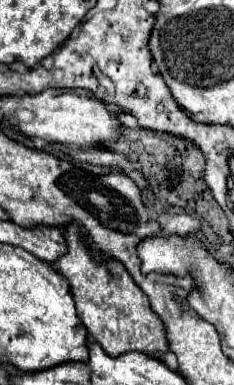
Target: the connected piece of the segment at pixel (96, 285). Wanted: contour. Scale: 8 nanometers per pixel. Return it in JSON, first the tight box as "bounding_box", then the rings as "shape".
{"bounding_box":[56,225,168,359],"shape":[[[68,225],[62,231],[68,241],[68,253],[56,261],[56,267],[72,285],[78,317],[88,329],[90,337],[98,345],[102,345],[102,349],[110,357],[118,357],[128,351],[140,351],[144,355],[164,359],[168,351],[166,329],[160,323],[160,317],[148,305],[148,297],[142,293],[140,287],[136,287],[128,271],[116,261],[110,261],[112,271],[110,265],[96,263],[90,257],[86,241],[78,239],[78,229],[74,225]]]}

